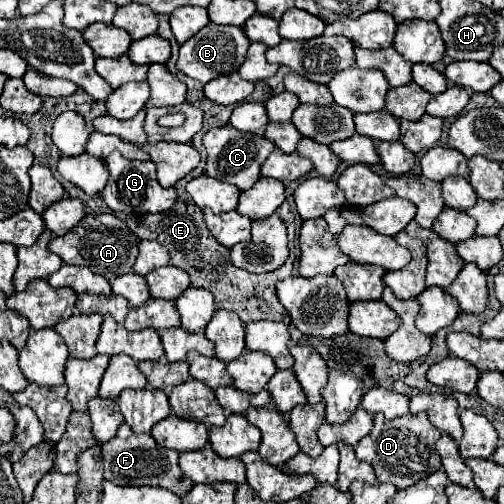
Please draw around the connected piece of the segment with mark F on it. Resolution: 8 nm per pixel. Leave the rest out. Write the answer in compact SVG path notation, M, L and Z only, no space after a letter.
M121 424L115 438L103 444L101 448L103 448L105 480L109 482L121 486L161 486L179 496L189 492L193 486L193 482L179 470L179 452L157 446L151 436L135 434L127 424Z

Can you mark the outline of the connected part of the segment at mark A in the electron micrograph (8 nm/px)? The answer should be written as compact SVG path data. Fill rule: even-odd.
M87 214L71 232L65 236L57 236L51 240L49 250L61 256L65 264L87 266L91 272L105 276L113 282L117 276L133 272L133 264L137 258L137 236L127 228L123 220L113 214Z

